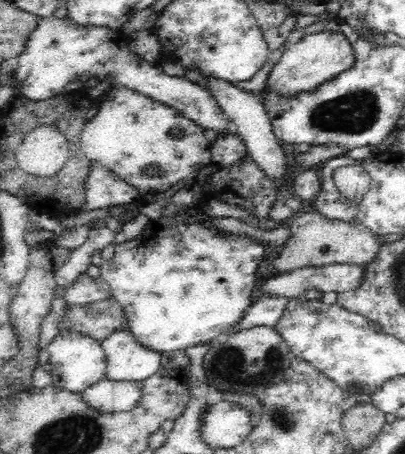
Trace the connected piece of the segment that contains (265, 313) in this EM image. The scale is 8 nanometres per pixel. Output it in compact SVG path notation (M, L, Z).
M262 294L256 302L244 311L244 317L240 321L240 329L248 329L256 326L275 326L287 303L290 303L290 296L282 294Z

